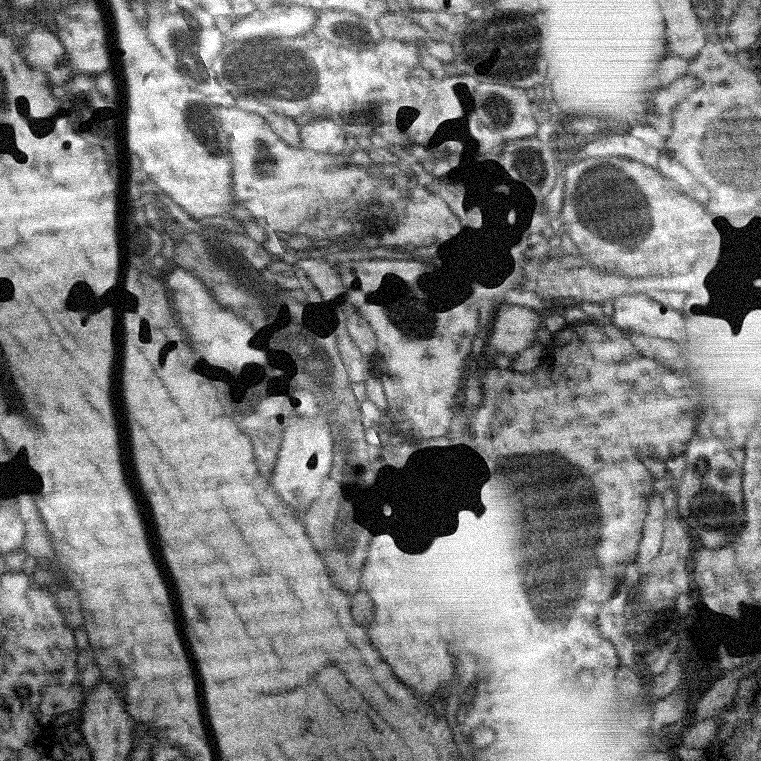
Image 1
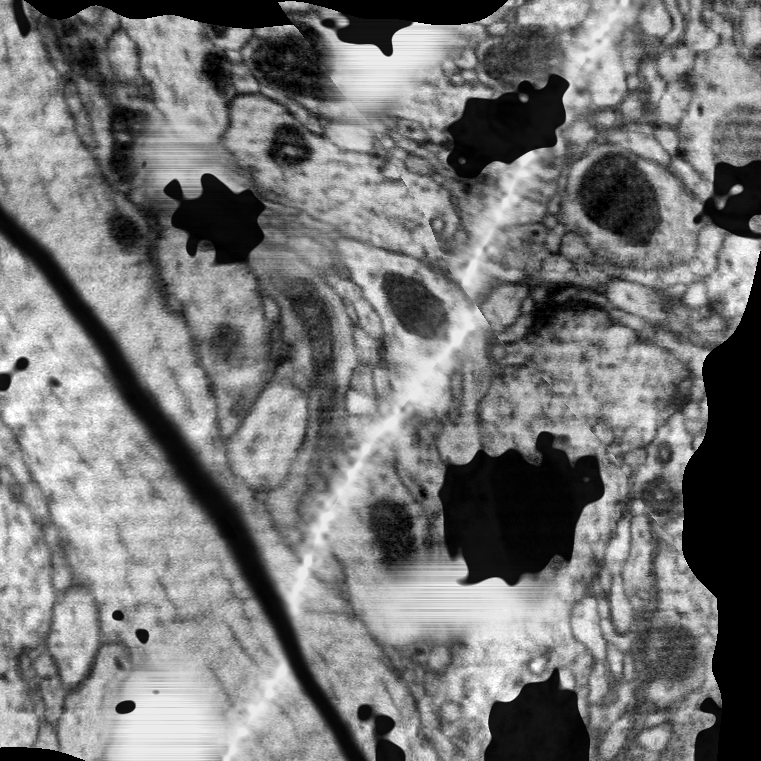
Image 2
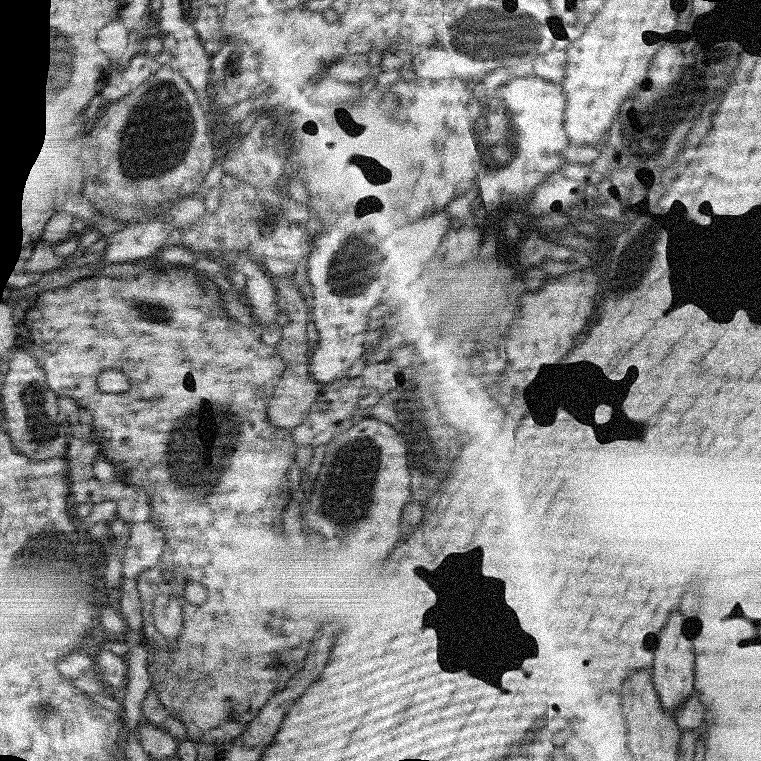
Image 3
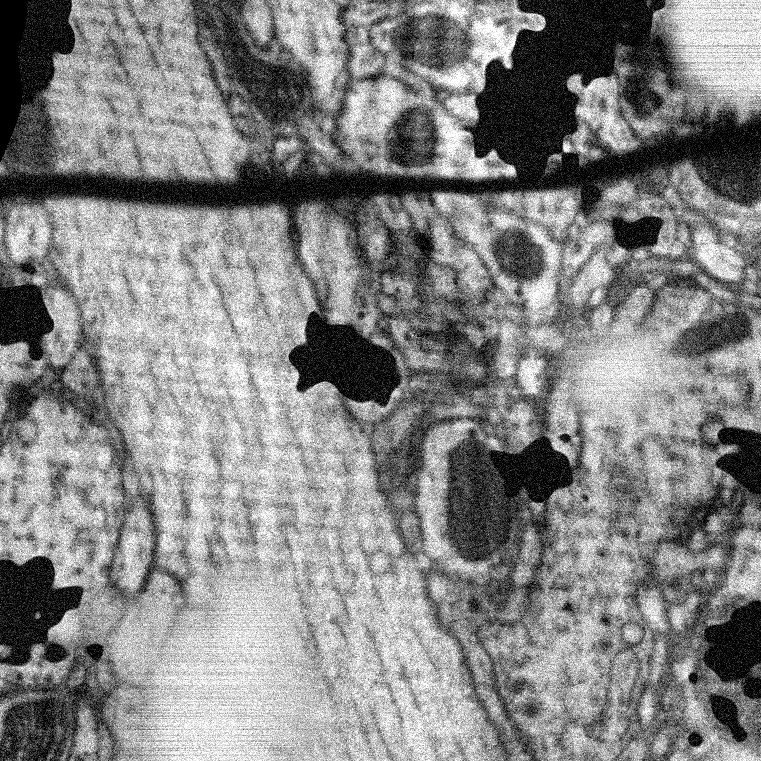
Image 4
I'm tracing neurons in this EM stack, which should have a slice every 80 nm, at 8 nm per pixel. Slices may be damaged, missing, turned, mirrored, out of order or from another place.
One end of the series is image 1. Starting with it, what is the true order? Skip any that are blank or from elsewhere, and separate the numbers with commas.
1, 2, 3, 4

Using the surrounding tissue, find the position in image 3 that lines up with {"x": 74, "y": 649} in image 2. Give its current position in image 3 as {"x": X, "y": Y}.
{"x": 673, "y": 691}

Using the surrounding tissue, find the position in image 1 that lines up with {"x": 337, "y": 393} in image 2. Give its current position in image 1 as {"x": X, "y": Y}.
{"x": 352, "y": 430}

